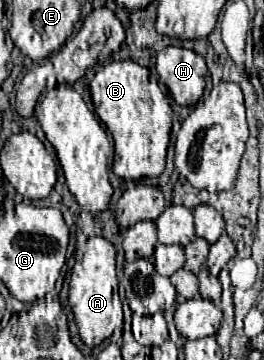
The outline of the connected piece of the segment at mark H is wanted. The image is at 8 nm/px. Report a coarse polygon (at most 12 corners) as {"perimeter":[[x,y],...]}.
{"perimeter":[[185,47],[157,53],[157,73],[175,103],[195,105],[205,59]]}

